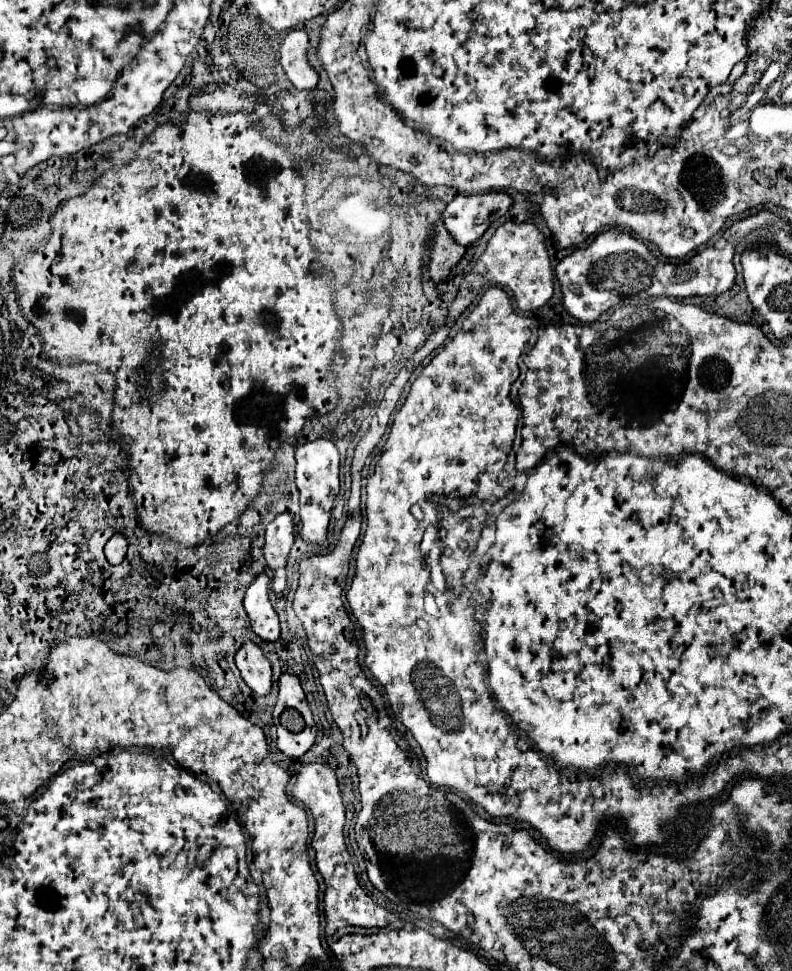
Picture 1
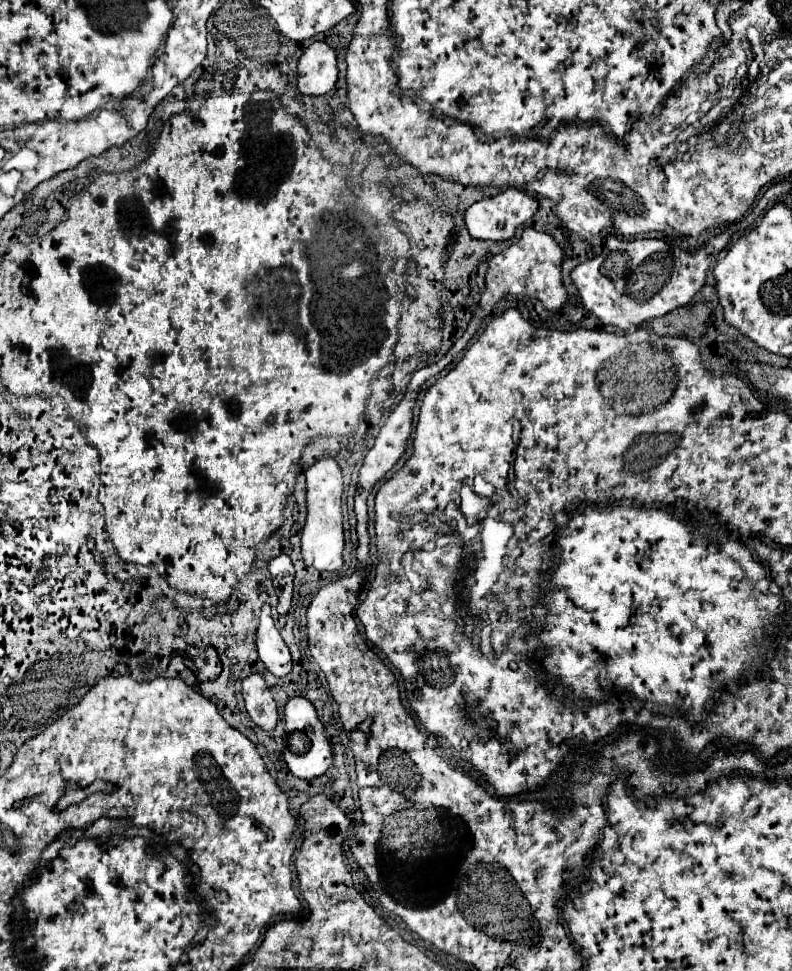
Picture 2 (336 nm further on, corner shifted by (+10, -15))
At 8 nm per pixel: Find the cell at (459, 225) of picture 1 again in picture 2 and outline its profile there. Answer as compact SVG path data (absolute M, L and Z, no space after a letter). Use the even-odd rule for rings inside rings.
M506 188L504 192L492 196L492 198L484 198L476 204L472 204L466 210L466 226L470 236L478 238L478 240L510 240L516 232L516 228L520 224L524 224L526 220L530 220L538 210L538 200L532 198L526 192L520 192L516 188Z

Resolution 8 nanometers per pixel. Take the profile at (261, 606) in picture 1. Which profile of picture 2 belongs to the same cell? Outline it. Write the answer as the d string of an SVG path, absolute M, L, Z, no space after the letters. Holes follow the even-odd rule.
M270 604L262 606L260 626L256 632L256 648L258 648L260 660L274 676L286 676L292 670L290 650L274 624Z

